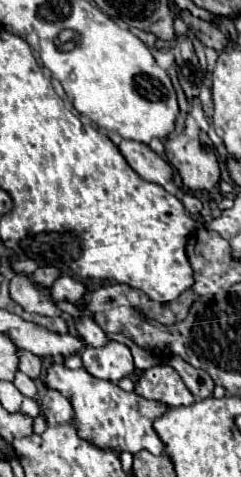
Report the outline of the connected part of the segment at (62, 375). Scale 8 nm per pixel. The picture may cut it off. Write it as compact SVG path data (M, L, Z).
M49 365L45 371L45 385L49 389L57 389L71 401L73 407L73 427L77 435L89 441L93 447L109 449L115 453L139 453L143 449L153 455L161 455L165 451L163 441L153 429L153 421L167 411L167 405L161 401L147 401L137 393L127 393L113 381L101 381L89 375L83 367L71 371L63 365Z

